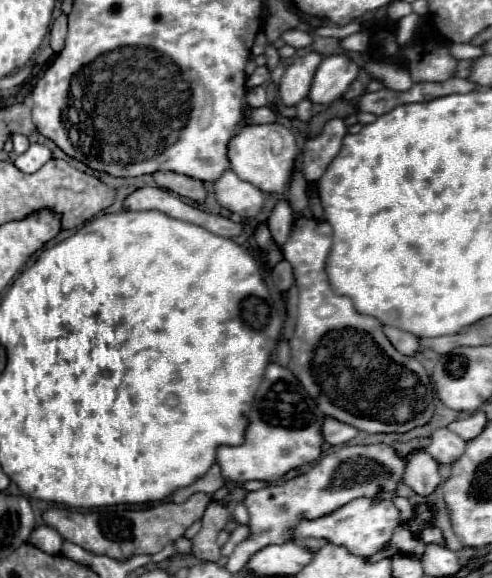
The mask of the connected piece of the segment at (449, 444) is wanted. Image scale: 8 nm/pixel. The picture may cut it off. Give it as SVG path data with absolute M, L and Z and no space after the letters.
M444 427L444 429L434 431L432 441L428 447L424 447L424 451L430 453L436 463L448 465L464 453L464 445L466 445L466 441L462 437L458 437L456 433L452 433L450 429Z

